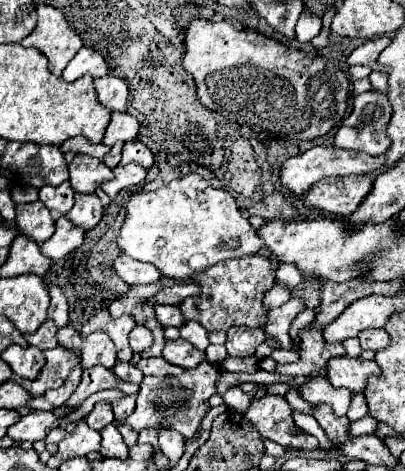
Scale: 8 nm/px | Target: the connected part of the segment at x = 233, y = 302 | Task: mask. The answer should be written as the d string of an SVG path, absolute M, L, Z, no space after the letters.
M248 256L248 258L238 258L238 260L224 260L196 276L192 276L192 280L196 280L200 284L200 296L192 296L192 298L184 298L184 302L180 304L182 316L184 316L184 324L190 320L196 320L200 326L204 326L208 332L214 330L224 330L228 332L232 326L248 326L248 328L264 328L266 324L266 308L262 304L264 294L274 286L274 272L276 266L272 264L272 260L266 260L264 256Z

